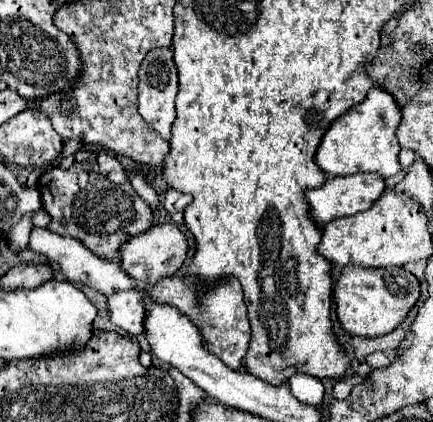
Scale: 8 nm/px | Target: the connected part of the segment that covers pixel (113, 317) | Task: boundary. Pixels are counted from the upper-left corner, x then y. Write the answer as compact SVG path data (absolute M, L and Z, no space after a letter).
M119 292L107 296L109 320L129 336L143 334L143 304L139 292Z

